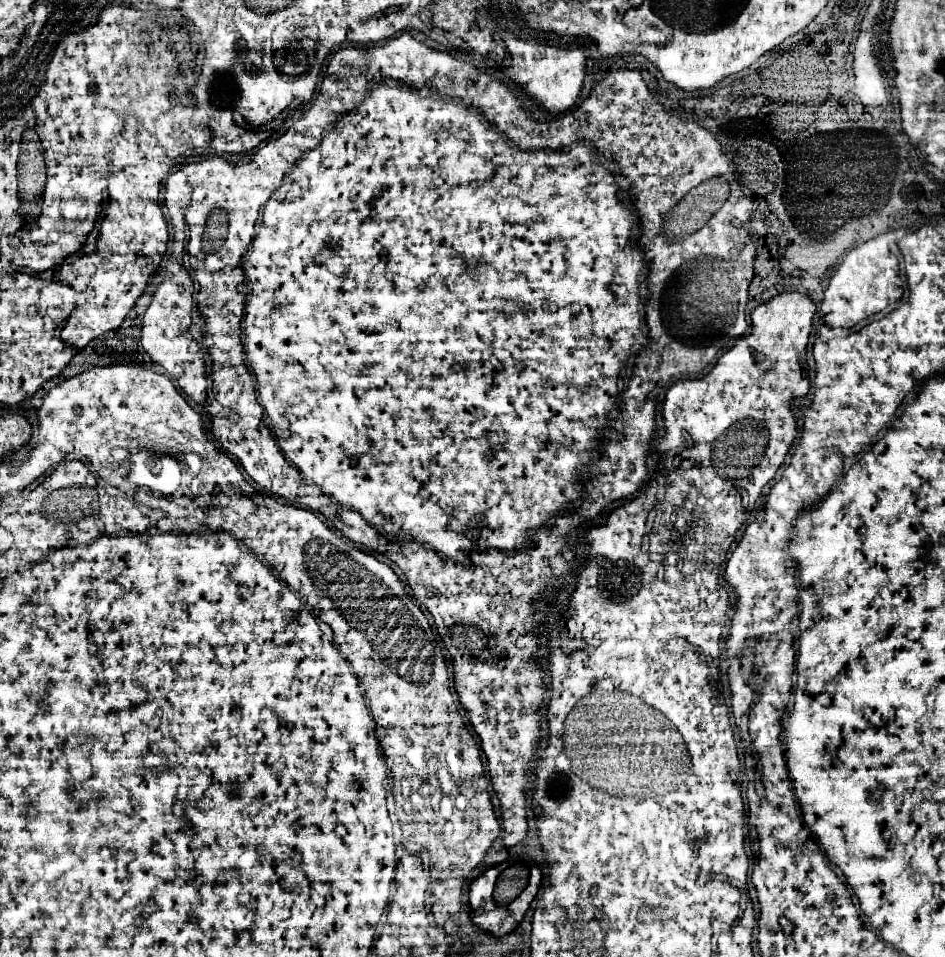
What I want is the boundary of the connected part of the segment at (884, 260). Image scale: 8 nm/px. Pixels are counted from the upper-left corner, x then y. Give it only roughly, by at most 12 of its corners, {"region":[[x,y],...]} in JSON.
{"region":[[875,237],[849,251],[821,303],[853,327],[903,295],[899,261]]}

